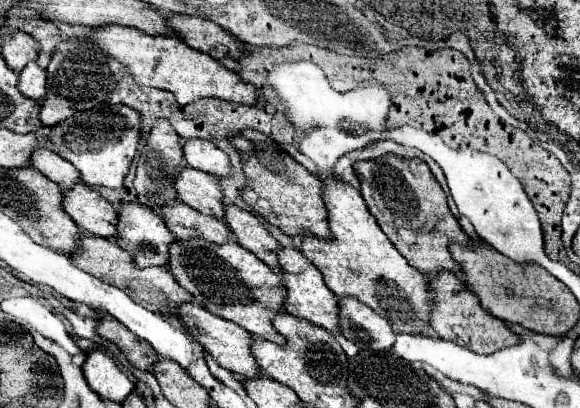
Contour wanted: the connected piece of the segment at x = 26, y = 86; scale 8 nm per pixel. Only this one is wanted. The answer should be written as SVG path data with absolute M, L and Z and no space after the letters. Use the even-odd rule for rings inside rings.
M34 61L28 63L20 73L18 73L18 89L22 95L28 95L30 99L44 99L46 95L46 71L40 69Z

